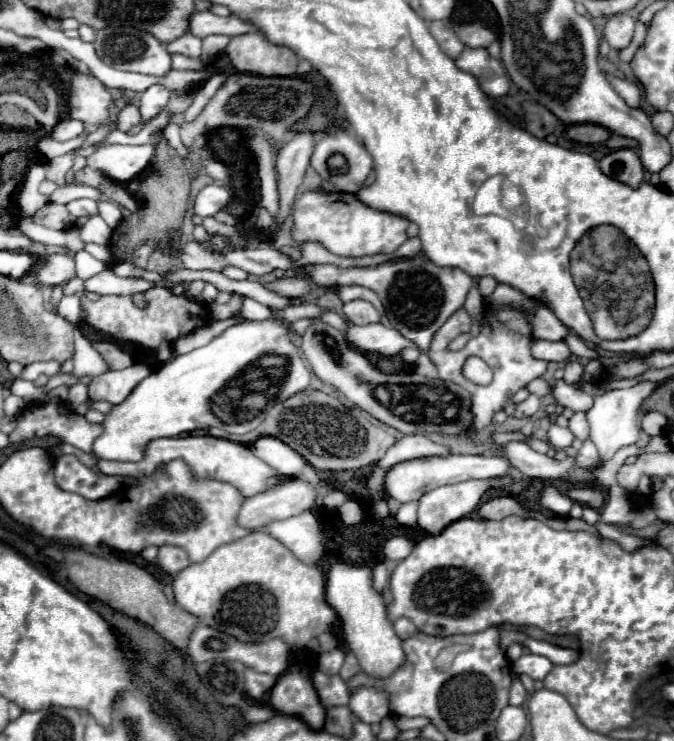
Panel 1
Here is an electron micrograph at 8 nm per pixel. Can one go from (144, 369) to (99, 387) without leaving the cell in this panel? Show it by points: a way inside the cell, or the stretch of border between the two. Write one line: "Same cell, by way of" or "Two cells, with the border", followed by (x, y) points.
Same cell, by way of (101, 382)

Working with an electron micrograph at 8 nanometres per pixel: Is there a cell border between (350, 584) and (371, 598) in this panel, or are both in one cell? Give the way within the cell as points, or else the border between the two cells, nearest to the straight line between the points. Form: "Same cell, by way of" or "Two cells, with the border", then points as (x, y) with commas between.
Same cell, by way of (361, 587)

